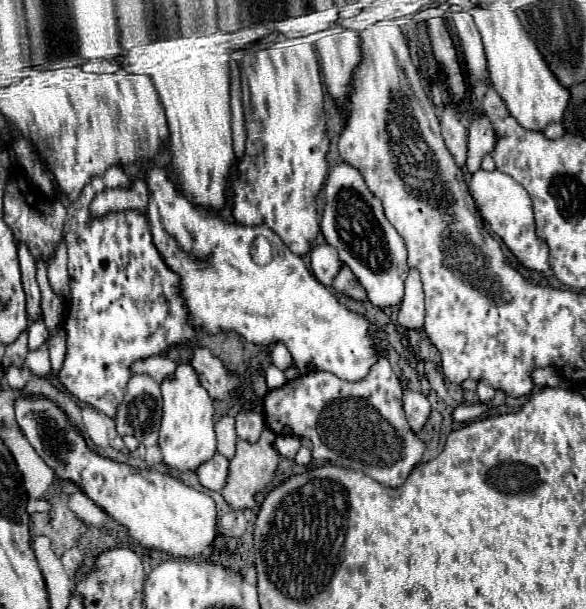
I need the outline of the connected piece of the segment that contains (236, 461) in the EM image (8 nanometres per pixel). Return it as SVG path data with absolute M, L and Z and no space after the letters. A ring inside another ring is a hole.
M264 428L260 440L254 442L254 444L238 440L236 456L230 460L230 474L228 474L226 486L220 492L224 496L224 500L230 504L232 510L244 510L244 508L256 508L258 506L256 496L272 482L276 466L278 466L278 460L280 460L278 452L274 450L274 440L276 440L276 436L268 428Z

